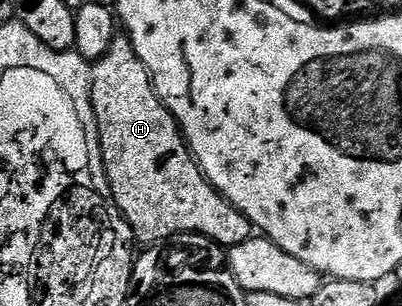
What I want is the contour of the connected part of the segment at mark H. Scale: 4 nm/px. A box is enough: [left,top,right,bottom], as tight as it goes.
[90,35,256,247]

